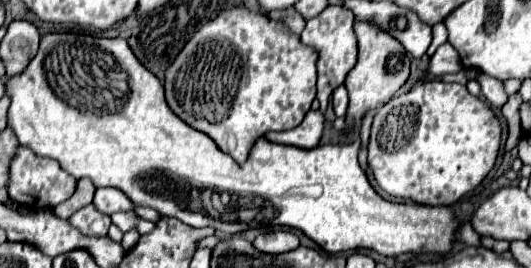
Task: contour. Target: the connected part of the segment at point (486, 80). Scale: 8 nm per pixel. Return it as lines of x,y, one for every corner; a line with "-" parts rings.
481,75
477,81
481,83
483,97
491,103
491,107
499,109
499,107
505,103
505,99
507,99
501,81
499,81
499,79
493,79
493,77
483,77
483,75

